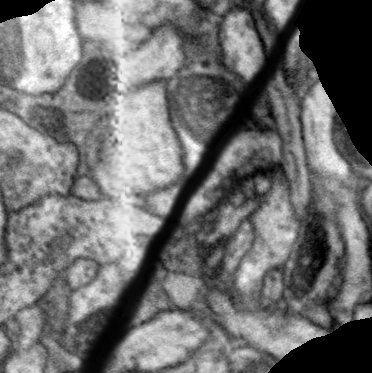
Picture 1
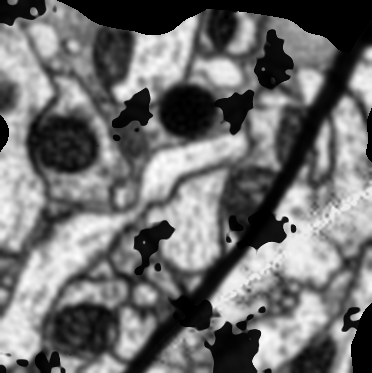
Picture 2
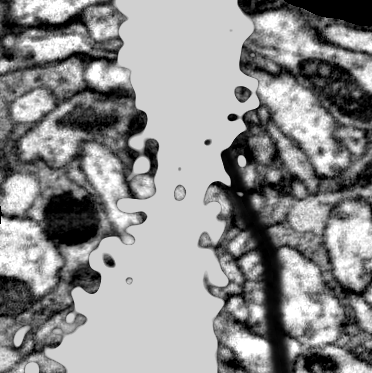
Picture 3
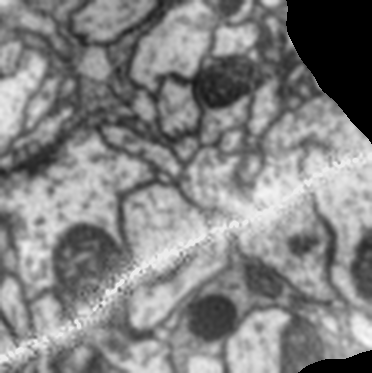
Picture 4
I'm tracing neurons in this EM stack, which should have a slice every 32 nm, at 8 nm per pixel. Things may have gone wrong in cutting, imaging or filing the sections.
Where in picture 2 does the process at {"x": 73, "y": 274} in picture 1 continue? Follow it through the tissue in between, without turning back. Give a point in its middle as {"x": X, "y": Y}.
{"x": 105, "y": 270}

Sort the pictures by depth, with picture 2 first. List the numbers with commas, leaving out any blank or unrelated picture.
2, 3, 4, 1

